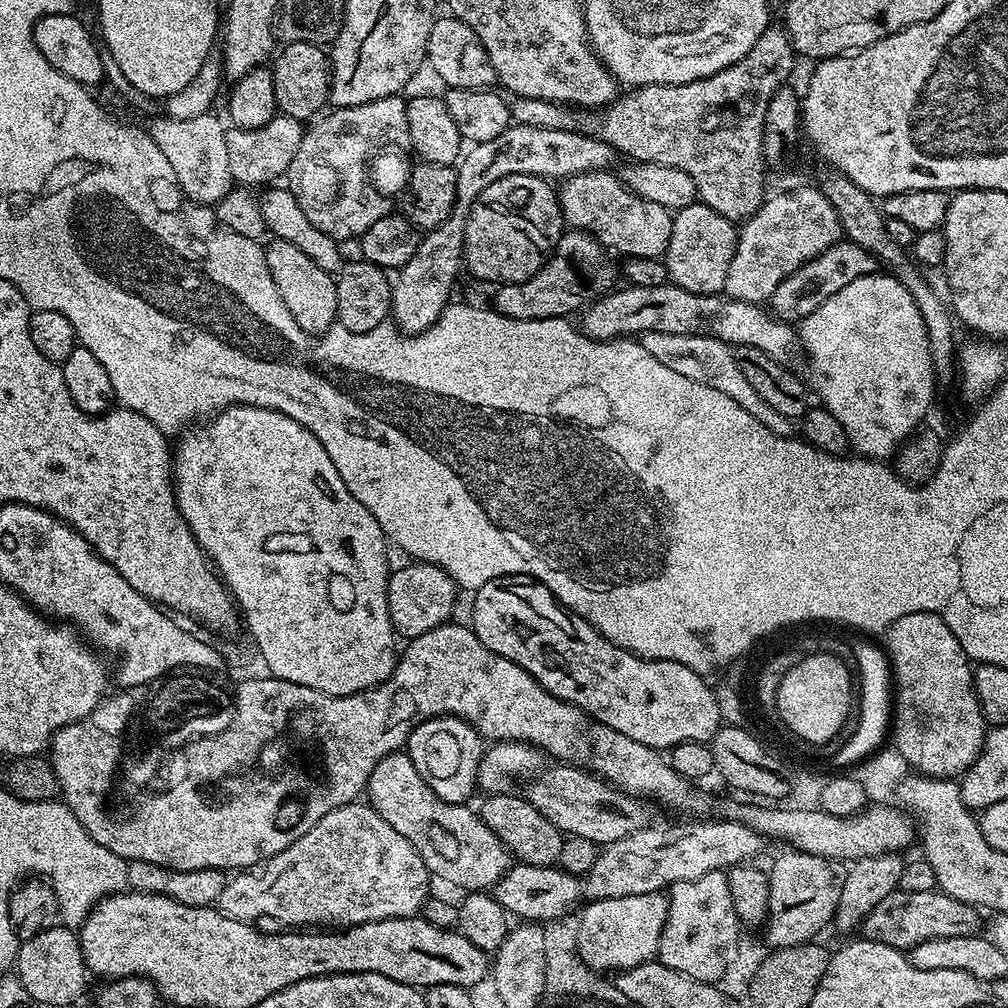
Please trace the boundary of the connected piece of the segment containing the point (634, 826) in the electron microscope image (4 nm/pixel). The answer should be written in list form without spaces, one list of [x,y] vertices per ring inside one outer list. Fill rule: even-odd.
[[[560,762],[545,767],[527,788],[526,799],[534,806],[534,810],[538,810],[538,814],[550,818],[558,831],[568,836],[590,838],[590,842],[598,846],[618,842],[618,838],[626,838],[653,823],[653,805],[649,801],[628,796],[622,789],[615,788],[583,766]]]

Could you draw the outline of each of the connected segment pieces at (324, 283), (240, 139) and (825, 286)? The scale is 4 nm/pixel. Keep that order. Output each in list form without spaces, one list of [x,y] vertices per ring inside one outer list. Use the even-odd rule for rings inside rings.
[[[279,238],[267,241],[264,248],[266,266],[270,270],[270,278],[274,278],[274,286],[278,294],[282,294],[282,302],[294,314],[294,322],[302,326],[302,330],[313,334],[323,334],[336,323],[336,307],[338,294],[336,293],[336,277],[333,273],[322,270],[310,254],[298,250],[294,242],[286,242]],[[269,243],[269,244],[268,244]]]
[[[277,114],[266,126],[258,126],[254,130],[229,127],[226,131],[226,155],[230,158],[232,179],[240,186],[252,184],[271,185],[285,175],[294,162],[294,154],[298,154],[298,146],[302,146],[305,125],[299,120],[283,114]]]
[[[841,239],[839,244],[835,244],[810,262],[802,265],[794,274],[787,276],[780,283],[778,290],[774,290],[770,301],[770,311],[778,320],[789,322],[799,322],[806,319],[826,298],[833,297],[843,287],[850,282],[856,281],[860,277],[875,275],[878,268],[878,260],[871,253],[867,252],[860,245],[853,244],[849,239]]]

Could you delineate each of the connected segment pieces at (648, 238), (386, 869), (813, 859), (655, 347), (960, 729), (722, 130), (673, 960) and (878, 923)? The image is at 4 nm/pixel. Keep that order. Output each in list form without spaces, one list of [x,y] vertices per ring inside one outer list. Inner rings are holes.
[[[610,170],[583,172],[567,177],[558,188],[560,211],[565,223],[577,231],[589,231],[604,245],[605,249],[622,253],[622,256],[654,257],[659,259],[668,248],[670,230],[672,229],[671,211],[656,202],[633,194],[620,178]]]
[[[353,802],[346,806],[338,806],[338,810],[330,810],[330,814],[326,814],[326,818],[322,818],[322,822],[318,822],[318,826],[314,826],[306,834],[302,834],[302,838],[298,838],[298,842],[286,846],[286,850],[274,854],[269,860],[265,860],[263,864],[258,864],[251,870],[237,871],[233,876],[236,877],[234,877],[233,880],[231,877],[231,879],[225,883],[222,894],[220,895],[218,901],[220,911],[235,920],[246,920],[249,922],[260,922],[260,919],[265,916],[268,920],[277,920],[277,922],[280,923],[277,925],[280,926],[331,926],[333,929],[343,930],[352,927],[354,924],[378,922],[386,918],[414,916],[423,909],[424,901],[429,899],[430,896],[430,892],[428,892],[430,873],[426,865],[422,862],[420,851],[406,838],[402,838],[402,834],[398,834],[398,830],[394,830],[394,826],[390,826],[390,822],[386,822],[382,819],[379,814],[372,809],[372,805],[367,802]]]
[[[784,850],[767,869],[770,882],[770,906],[763,925],[762,940],[769,949],[798,946],[815,941],[824,927],[833,923],[838,910],[838,898],[842,898],[842,882],[848,873],[845,861],[831,860],[818,854],[806,854]]]
[[[654,330],[643,332],[638,337],[638,342],[642,350],[646,350],[646,354],[651,354],[653,358],[658,358],[662,366],[684,375],[685,378],[691,378],[693,382],[702,382],[702,386],[714,386],[714,390],[722,390],[726,398],[734,398],[734,402],[738,402],[738,406],[742,406],[746,414],[754,414],[754,418],[758,418],[758,422],[762,422],[766,430],[774,430],[774,434],[779,436],[793,435],[794,420],[778,413],[758,394],[757,390],[754,390],[733,349],[718,338],[694,334],[662,334],[662,330]]]
[[[915,612],[914,614],[906,614],[902,618],[898,618],[891,626],[886,629],[886,637],[888,636],[888,646],[886,645],[886,653],[891,661],[891,675],[894,677],[894,734],[896,730],[896,739],[894,739],[895,748],[899,754],[905,758],[909,769],[913,773],[921,776],[933,776],[939,780],[949,778],[963,777],[968,767],[978,758],[978,754],[984,745],[984,733],[986,731],[986,721],[980,703],[976,697],[976,685],[974,683],[974,668],[970,663],[970,657],[962,650],[962,646],[958,642],[958,638],[954,638],[954,634],[950,630],[950,626],[946,626],[946,622],[942,622],[942,618],[938,618],[938,614],[933,612]]]
[[[770,26],[754,42],[754,46],[738,62],[726,66],[726,70],[718,70],[718,74],[707,76],[694,82],[685,84],[646,84],[643,86],[633,87],[625,94],[617,95],[611,104],[599,109],[589,110],[587,108],[577,108],[566,104],[557,104],[555,100],[543,100],[542,98],[522,98],[515,97],[511,101],[512,124],[521,124],[522,126],[542,126],[543,128],[553,128],[554,130],[570,130],[571,132],[581,132],[584,136],[593,136],[602,142],[606,142],[610,147],[615,148],[621,157],[629,156],[627,159],[632,162],[642,164],[661,164],[662,166],[674,166],[678,170],[686,170],[694,178],[694,186],[699,203],[710,206],[718,214],[725,216],[727,220],[733,222],[743,222],[756,213],[764,204],[766,191],[764,192],[764,170],[766,163],[763,154],[763,123],[766,122],[766,108],[770,105],[770,98],[780,87],[787,85],[790,78],[788,75],[792,72],[792,67],[798,63],[798,57],[792,47],[792,40],[788,37],[787,31],[780,26]]]
[[[711,872],[690,882],[678,882],[672,885],[668,896],[668,917],[662,930],[658,959],[660,963],[670,966],[670,970],[682,970],[682,974],[690,974],[690,978],[716,984],[725,979],[728,968],[735,961],[742,939],[740,928],[742,921],[738,914],[734,914],[734,902],[730,902],[730,886],[724,872]]]
[[[891,892],[878,906],[874,906],[862,921],[863,939],[882,942],[886,946],[894,946],[907,950],[918,946],[918,942],[926,942],[930,938],[954,938],[955,936],[974,936],[981,931],[981,909],[972,904],[958,902],[958,898],[950,898],[945,892]]]

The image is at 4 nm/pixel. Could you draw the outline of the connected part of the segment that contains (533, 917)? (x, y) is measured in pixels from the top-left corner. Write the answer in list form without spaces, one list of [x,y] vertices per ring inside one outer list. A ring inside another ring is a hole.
[[[516,862],[497,882],[494,895],[498,902],[502,902],[509,917],[520,922],[545,922],[566,915],[576,903],[581,903],[582,880],[559,866],[534,866]]]

